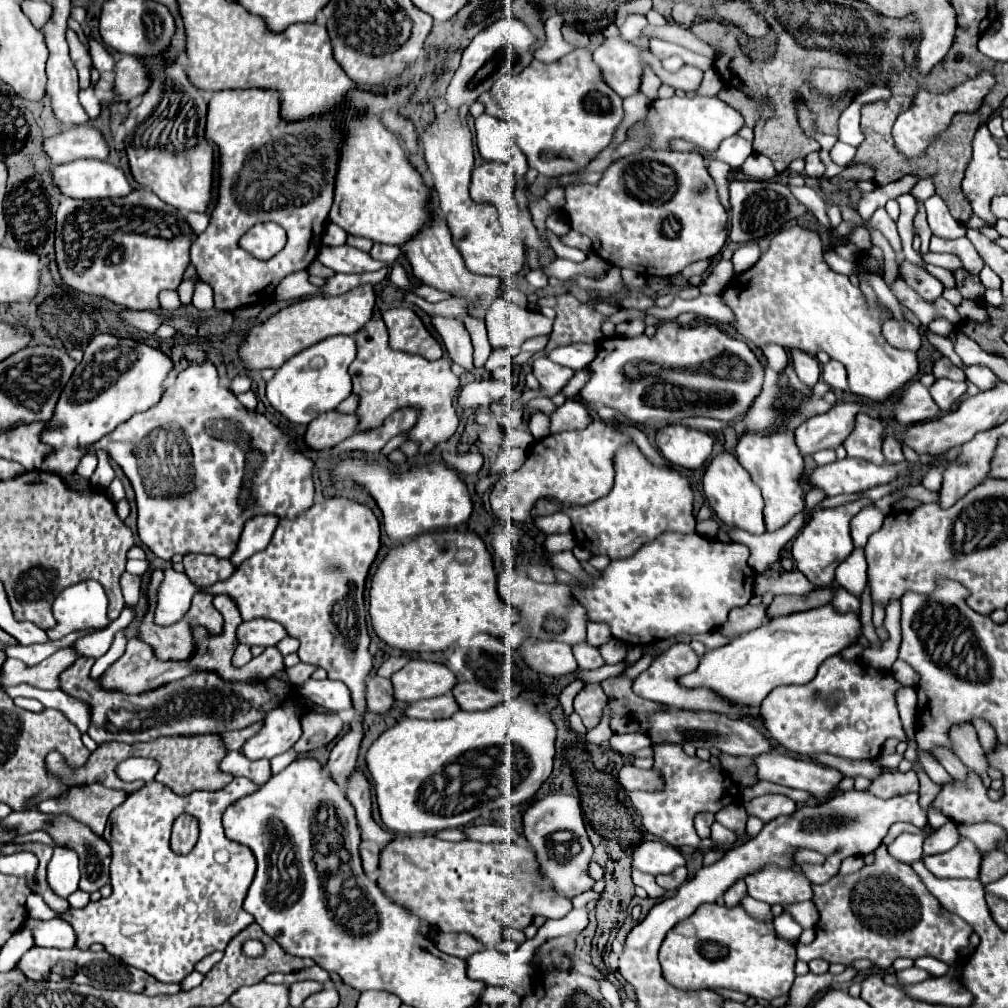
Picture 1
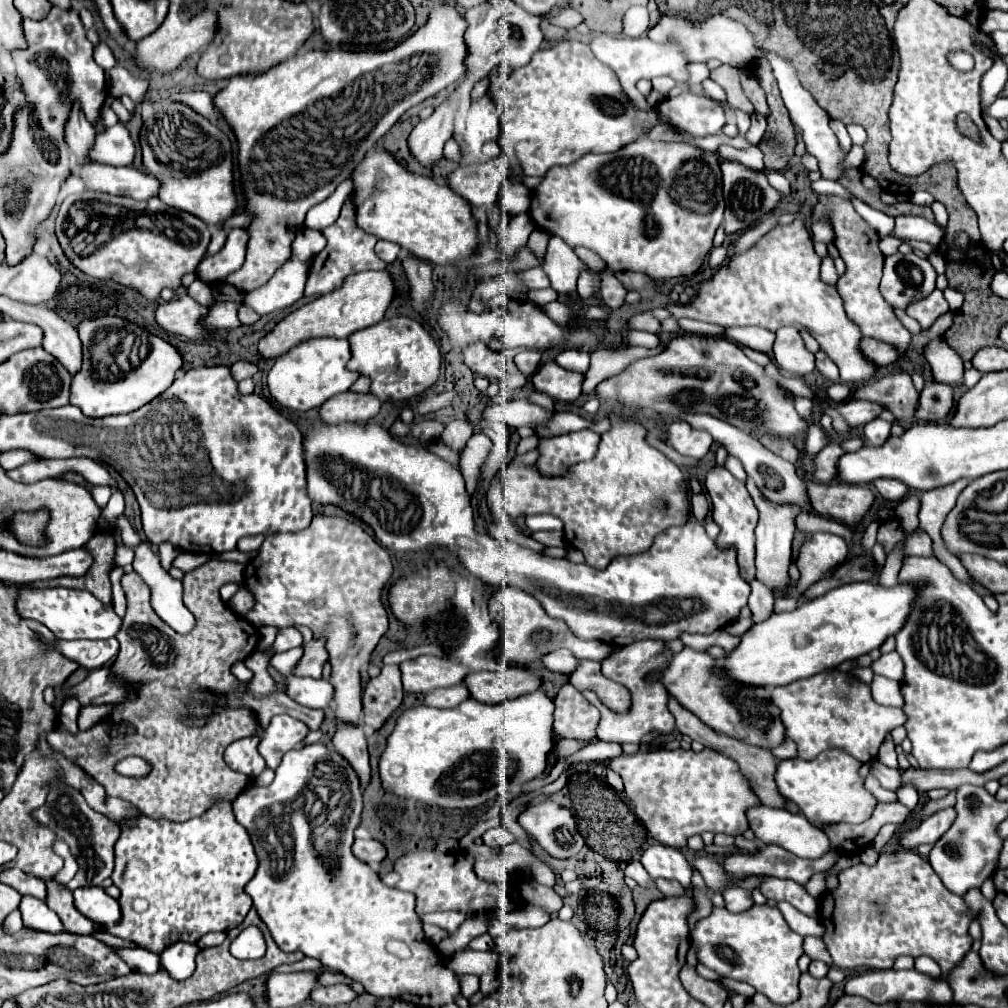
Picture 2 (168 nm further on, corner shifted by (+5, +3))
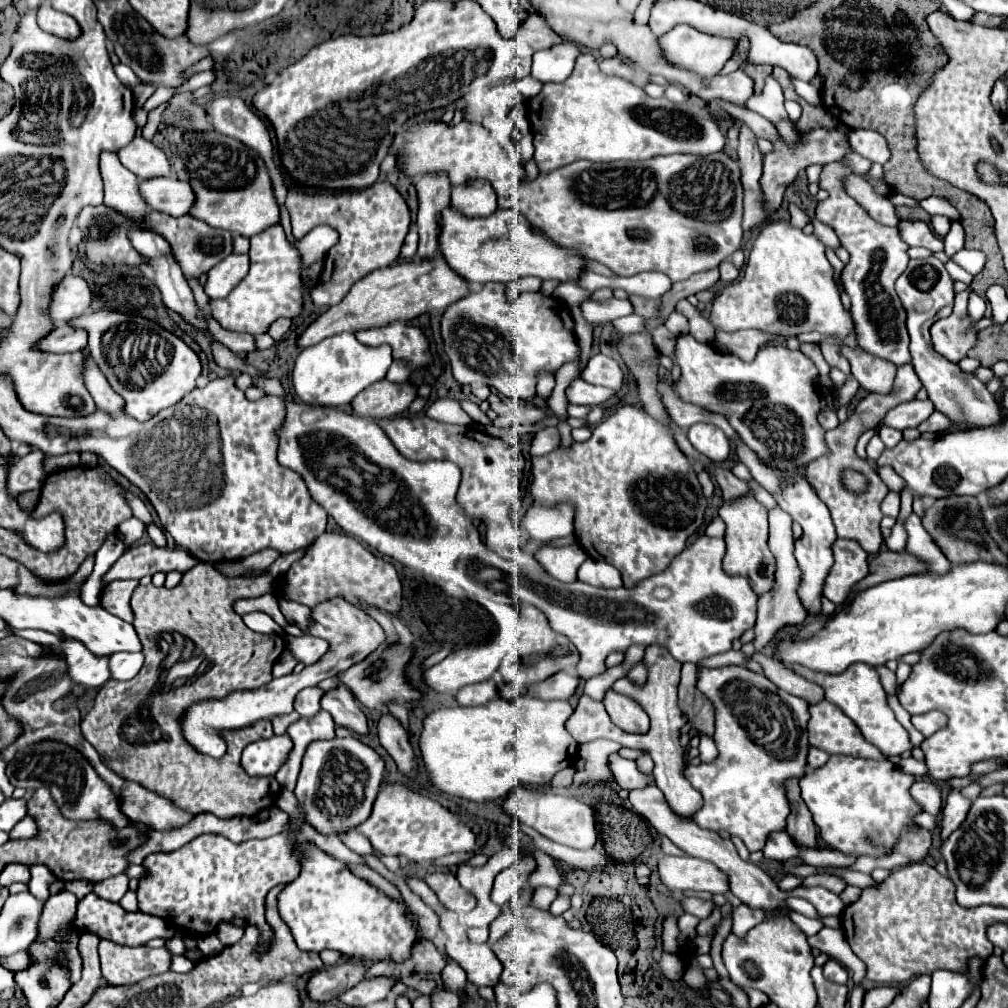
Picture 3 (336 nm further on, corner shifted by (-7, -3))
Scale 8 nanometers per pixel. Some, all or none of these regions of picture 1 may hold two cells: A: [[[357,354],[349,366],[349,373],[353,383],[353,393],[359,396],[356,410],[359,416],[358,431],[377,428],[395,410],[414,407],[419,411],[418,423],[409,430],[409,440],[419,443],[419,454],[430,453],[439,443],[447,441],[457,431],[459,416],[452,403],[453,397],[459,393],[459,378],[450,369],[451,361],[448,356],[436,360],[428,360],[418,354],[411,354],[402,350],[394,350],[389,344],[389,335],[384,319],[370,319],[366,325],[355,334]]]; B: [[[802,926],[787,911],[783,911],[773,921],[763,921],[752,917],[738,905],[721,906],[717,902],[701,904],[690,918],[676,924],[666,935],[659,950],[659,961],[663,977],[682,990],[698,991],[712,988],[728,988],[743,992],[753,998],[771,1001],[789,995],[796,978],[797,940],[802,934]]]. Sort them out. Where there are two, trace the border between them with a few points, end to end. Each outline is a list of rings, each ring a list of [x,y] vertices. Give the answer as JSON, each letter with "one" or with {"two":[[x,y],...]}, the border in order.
{"A":"one","B":{"two":[[773,921],[774,931],[779,936],[796,940]]}}

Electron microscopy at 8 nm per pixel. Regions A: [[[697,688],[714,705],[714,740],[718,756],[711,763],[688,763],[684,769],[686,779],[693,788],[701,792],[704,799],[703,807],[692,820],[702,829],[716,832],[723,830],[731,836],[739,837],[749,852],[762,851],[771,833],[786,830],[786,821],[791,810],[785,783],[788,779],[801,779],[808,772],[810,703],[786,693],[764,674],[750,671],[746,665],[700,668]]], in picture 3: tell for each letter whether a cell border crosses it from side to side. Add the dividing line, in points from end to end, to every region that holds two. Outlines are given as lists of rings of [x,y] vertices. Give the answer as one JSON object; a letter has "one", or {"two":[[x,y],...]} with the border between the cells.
{"A":"one"}

